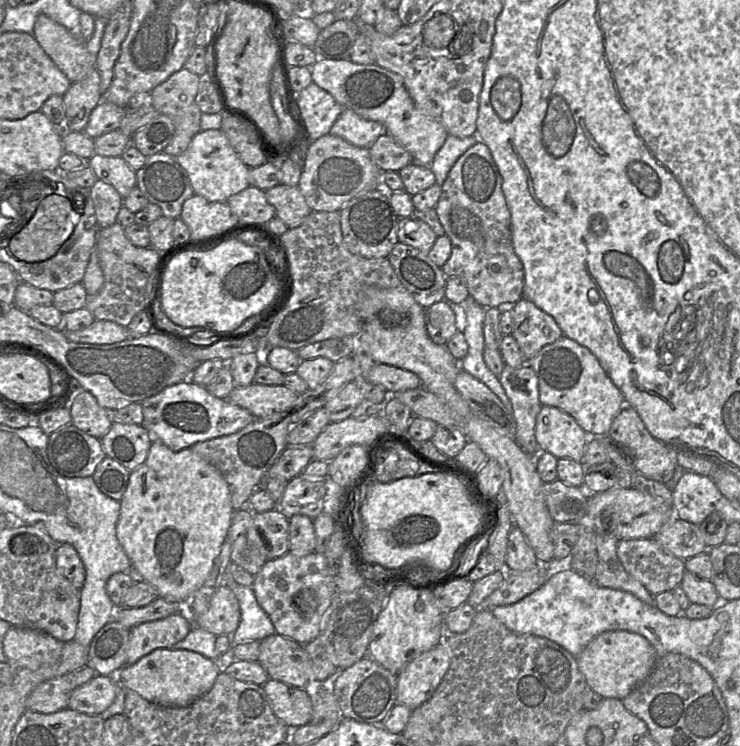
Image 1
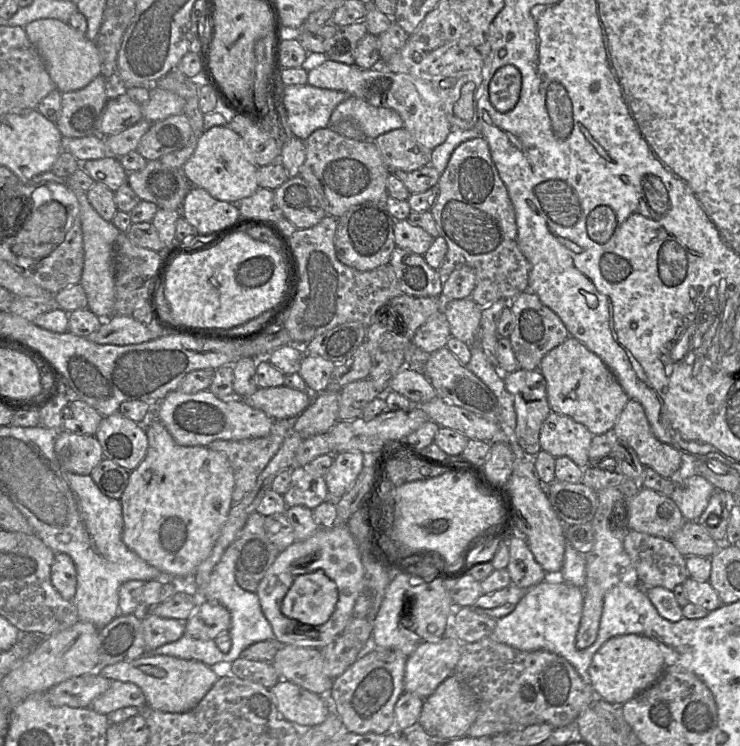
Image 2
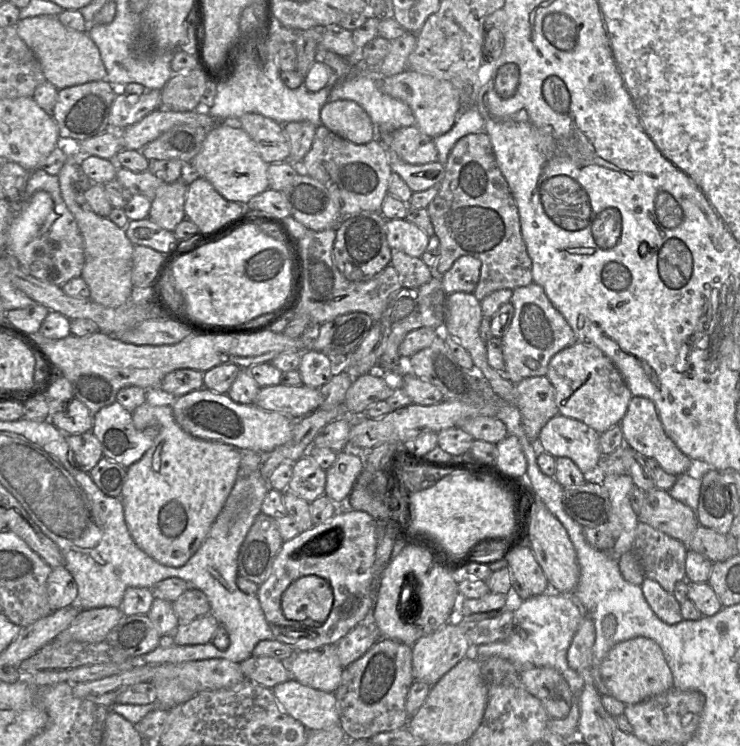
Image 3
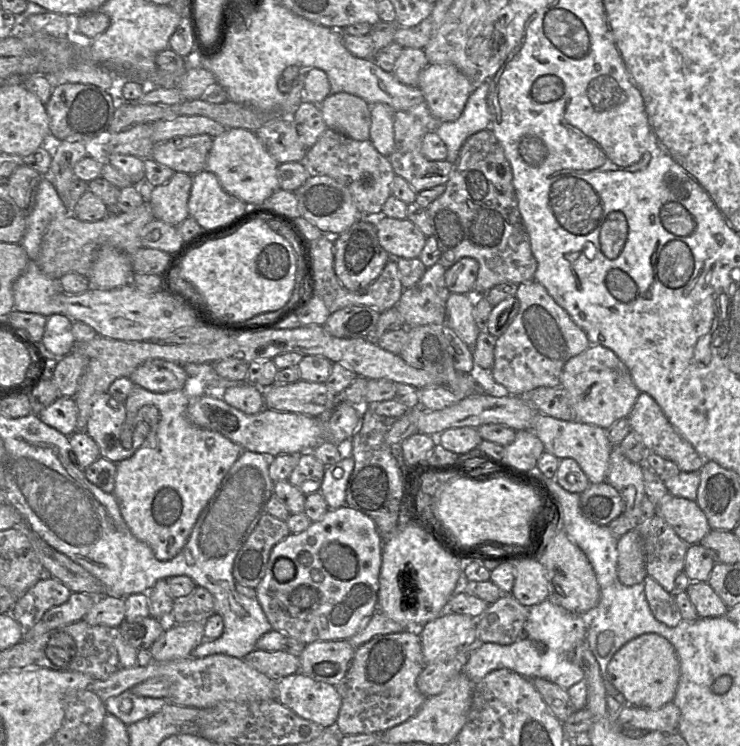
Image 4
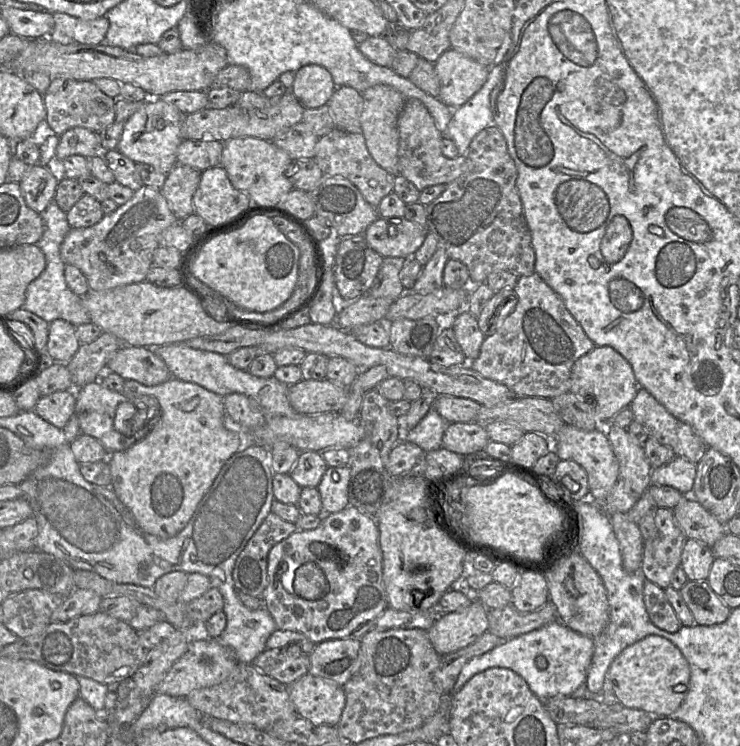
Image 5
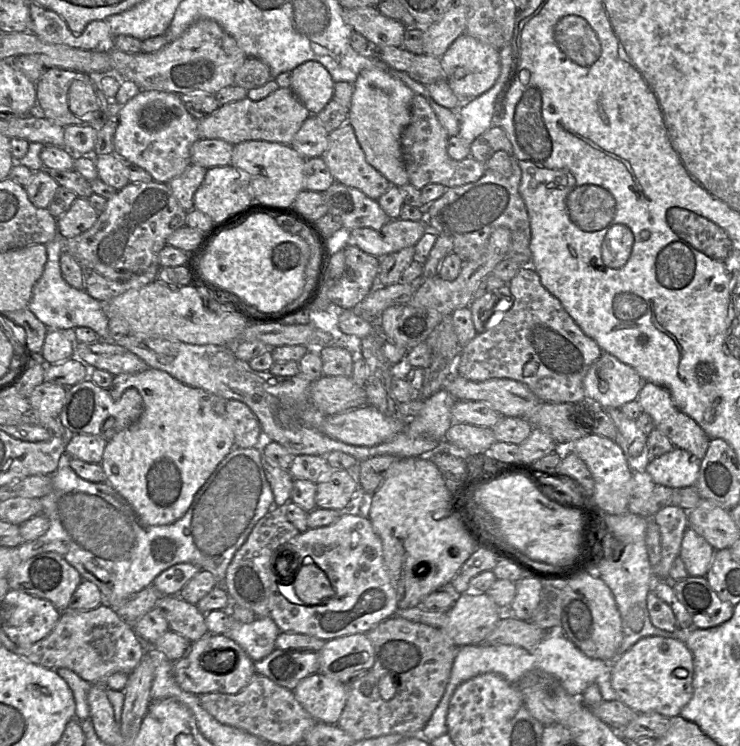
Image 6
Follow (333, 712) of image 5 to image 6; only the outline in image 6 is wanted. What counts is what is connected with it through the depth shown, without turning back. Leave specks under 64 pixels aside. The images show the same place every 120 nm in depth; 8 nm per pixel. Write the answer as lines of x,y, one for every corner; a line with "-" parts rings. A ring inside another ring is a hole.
317,672
299,681
292,691
317,722
338,723
346,703
346,683

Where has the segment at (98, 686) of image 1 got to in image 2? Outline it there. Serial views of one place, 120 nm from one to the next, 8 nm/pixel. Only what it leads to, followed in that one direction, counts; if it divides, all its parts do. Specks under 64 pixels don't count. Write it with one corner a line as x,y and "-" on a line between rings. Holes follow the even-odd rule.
112,680
109,689
89,707
97,713
107,715
123,707
143,708
146,705
145,695
136,684

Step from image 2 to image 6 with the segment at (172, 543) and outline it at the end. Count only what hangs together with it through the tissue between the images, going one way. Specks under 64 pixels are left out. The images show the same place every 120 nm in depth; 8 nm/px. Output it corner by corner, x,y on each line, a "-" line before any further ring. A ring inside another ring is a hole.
151,367
138,373
122,373
114,376
113,383
109,391
114,400
119,400
123,393
129,388
135,388
141,394
145,406
144,411
136,422
118,431
107,442
103,459
100,464
106,474
106,481
129,502
143,524
149,526
172,524
184,516
190,508
197,492
212,475
218,464
230,453
230,451
233,450
233,448
235,448
234,432
231,428
231,422
225,408
227,400
217,395
210,394
201,388
188,386
167,372

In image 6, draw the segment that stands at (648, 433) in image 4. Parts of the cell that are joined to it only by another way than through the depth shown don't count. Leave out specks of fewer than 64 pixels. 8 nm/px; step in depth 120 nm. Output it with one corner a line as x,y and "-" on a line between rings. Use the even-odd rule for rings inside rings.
644,382
638,395
643,412
650,415
655,429
664,434
674,447
685,450
702,460
710,438
689,416
674,404
667,389
651,382

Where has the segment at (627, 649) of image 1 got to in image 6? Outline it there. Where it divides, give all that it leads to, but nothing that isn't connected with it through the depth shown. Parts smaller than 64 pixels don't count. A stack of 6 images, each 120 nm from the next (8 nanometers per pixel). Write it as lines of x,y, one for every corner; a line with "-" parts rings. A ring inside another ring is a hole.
661,636
638,640
611,662
611,686
618,700
637,713
658,713
671,718
680,715
693,696
693,655
682,641

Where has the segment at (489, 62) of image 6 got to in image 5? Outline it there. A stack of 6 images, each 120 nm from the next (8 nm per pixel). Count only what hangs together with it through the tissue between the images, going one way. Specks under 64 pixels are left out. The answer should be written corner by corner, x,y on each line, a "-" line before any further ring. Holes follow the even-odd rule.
450,48
434,63
440,80
438,98
451,108
471,99
485,84
490,68

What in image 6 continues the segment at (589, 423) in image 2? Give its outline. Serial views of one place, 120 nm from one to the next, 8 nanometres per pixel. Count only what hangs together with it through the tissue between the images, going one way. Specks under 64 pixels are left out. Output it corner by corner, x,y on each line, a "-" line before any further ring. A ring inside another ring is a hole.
607,352
591,365
583,381
586,400
604,410
637,400
643,383
632,367

